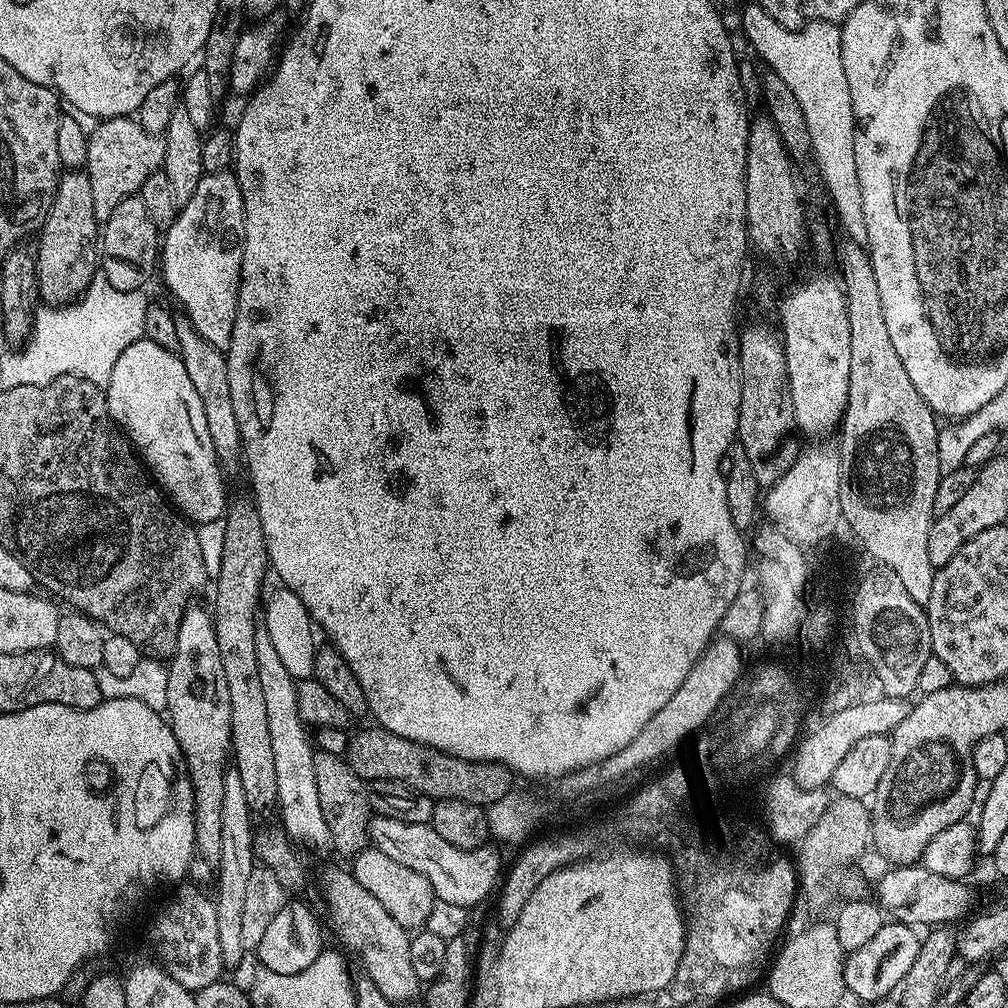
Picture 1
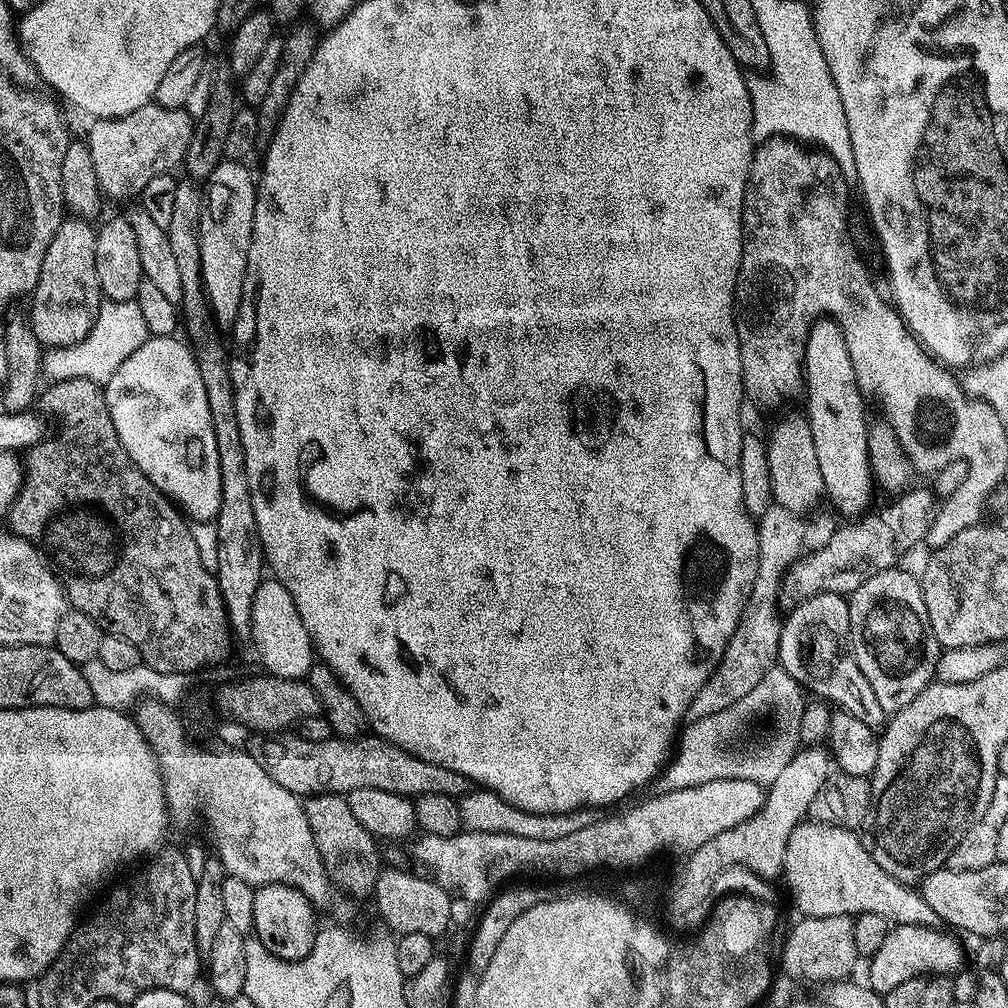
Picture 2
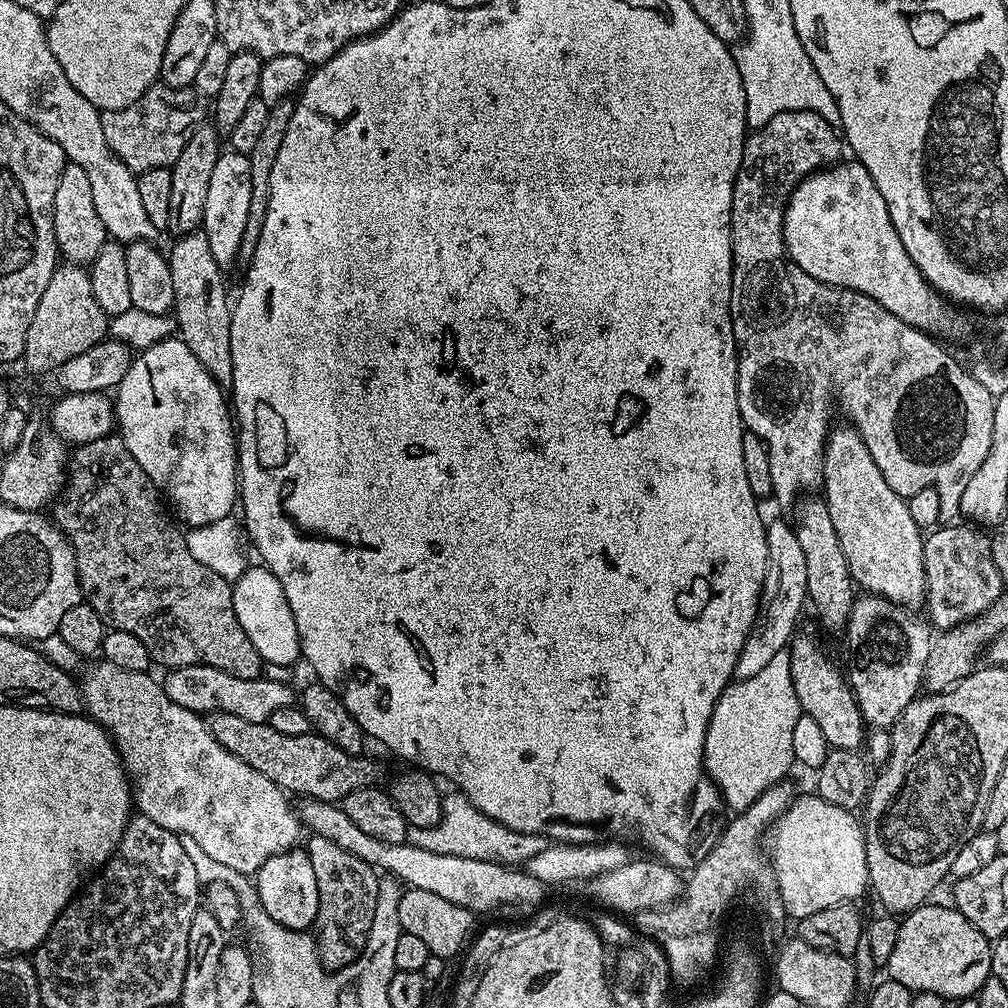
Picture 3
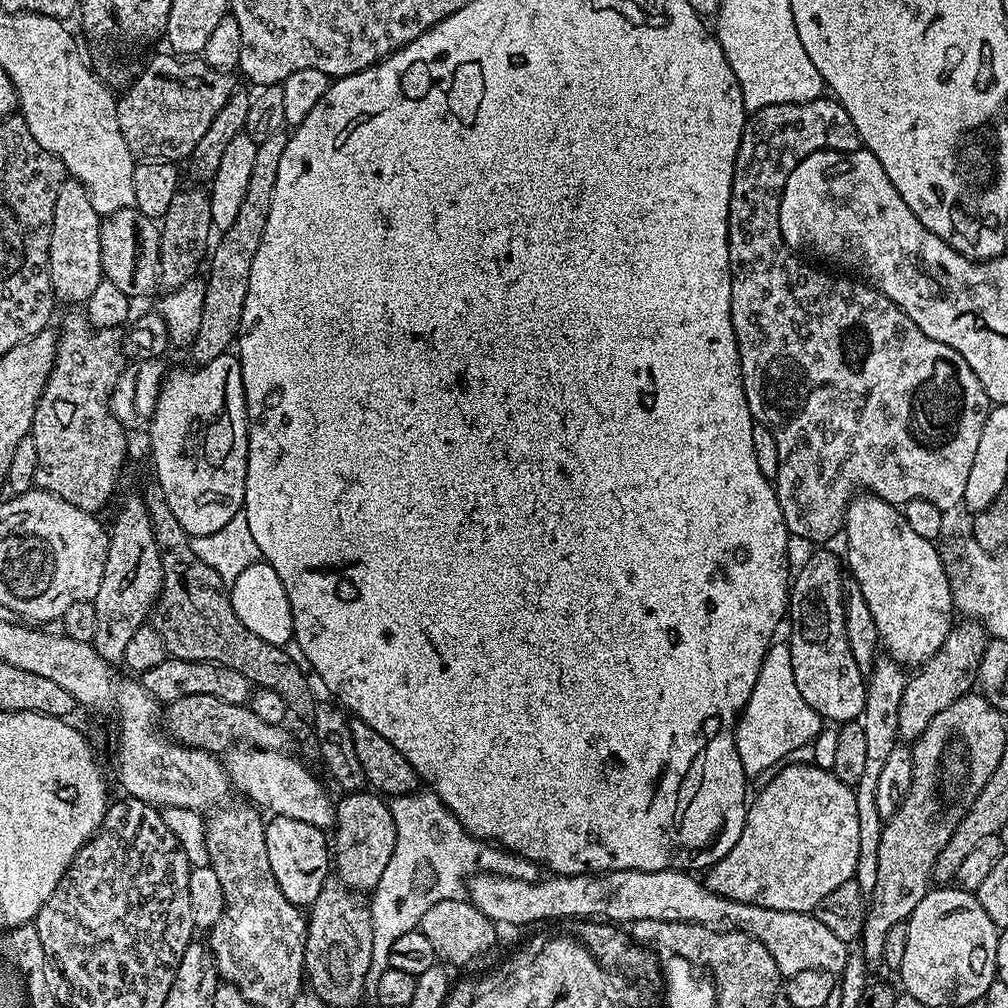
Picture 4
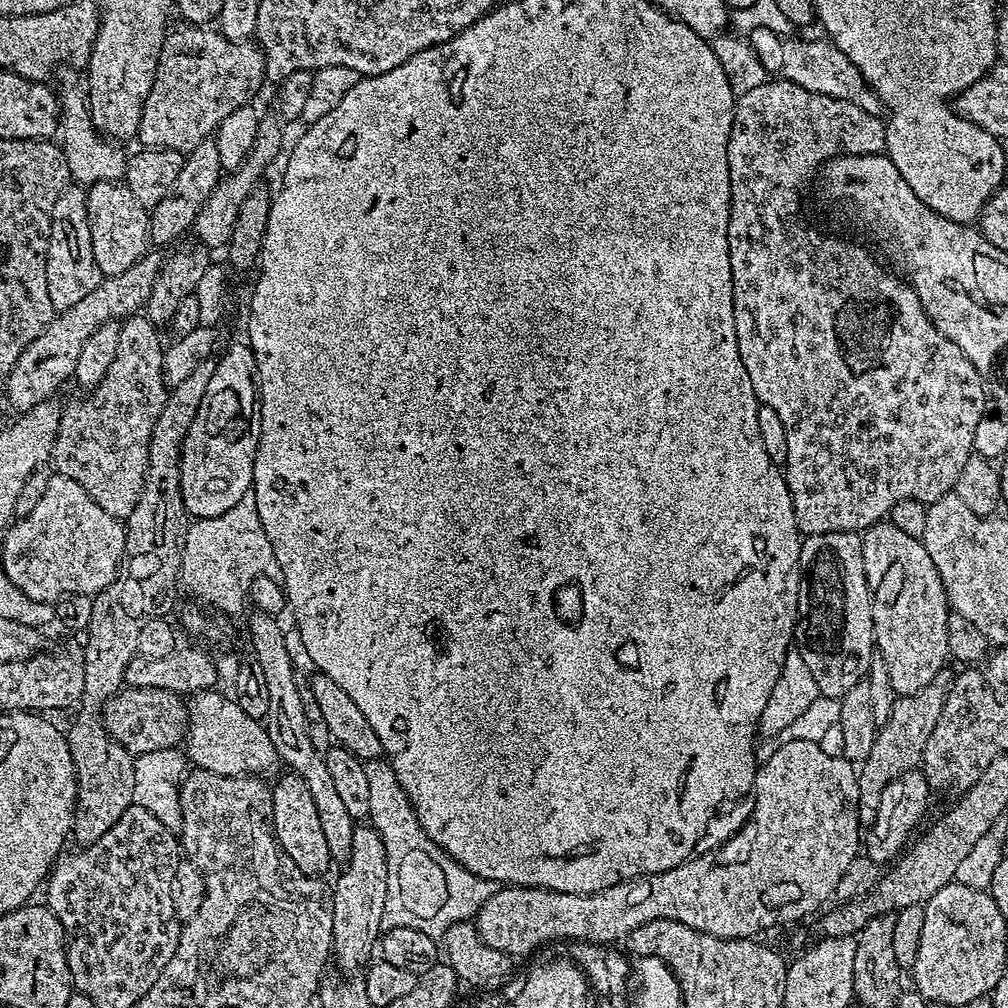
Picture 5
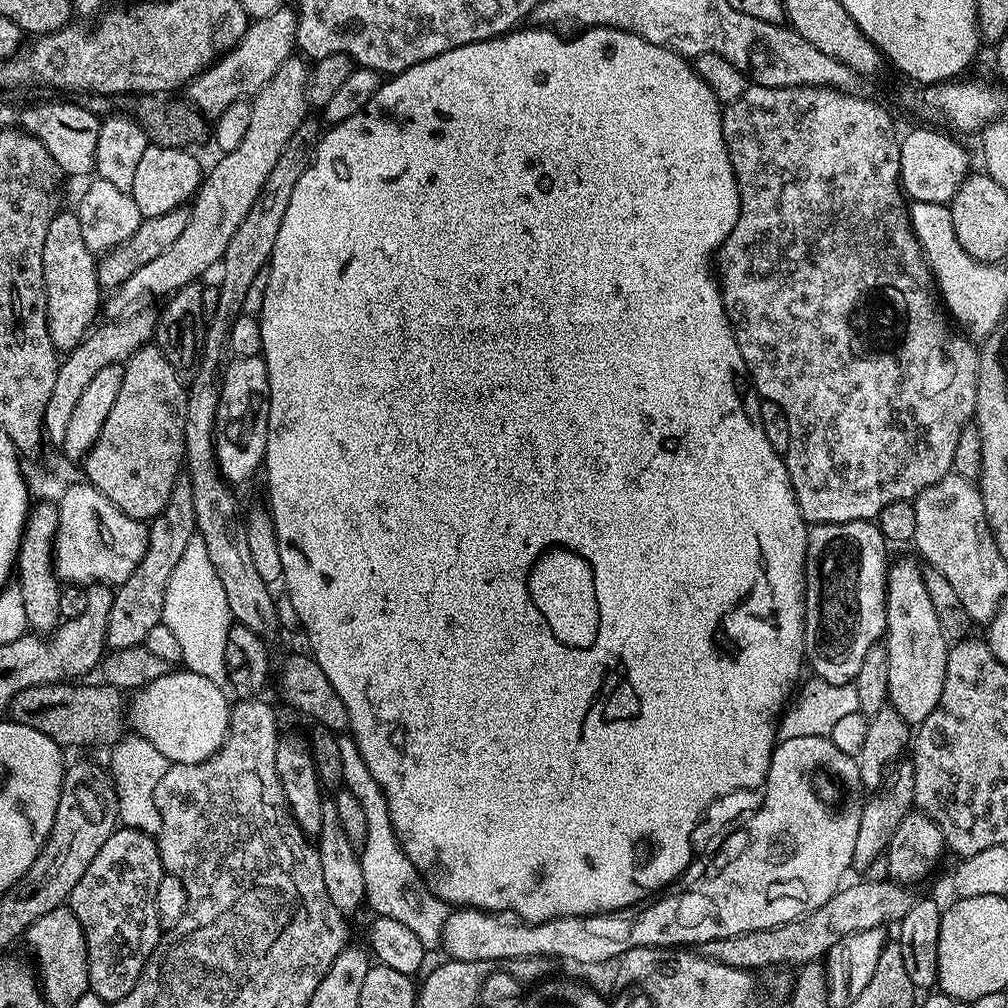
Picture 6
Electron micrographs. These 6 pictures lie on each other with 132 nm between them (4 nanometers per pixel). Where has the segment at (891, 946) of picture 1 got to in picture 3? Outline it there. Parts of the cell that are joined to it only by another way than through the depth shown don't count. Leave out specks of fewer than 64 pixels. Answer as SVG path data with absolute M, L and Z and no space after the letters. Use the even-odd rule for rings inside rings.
M936 903L922 904L900 920L898 943L894 946L894 954L890 954L888 959L887 975L894 982L902 982L902 986L906 986L913 994L917 992L938 994L948 1002L975 997L992 975L993 945L989 937L983 936L955 906Z

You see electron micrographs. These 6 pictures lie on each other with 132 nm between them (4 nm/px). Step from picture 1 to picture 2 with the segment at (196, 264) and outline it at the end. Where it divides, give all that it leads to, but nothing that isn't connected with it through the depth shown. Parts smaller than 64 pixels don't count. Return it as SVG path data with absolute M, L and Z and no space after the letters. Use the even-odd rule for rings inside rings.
M221 159L220 165L208 175L202 192L204 212L200 216L200 273L208 311L212 313L217 329L228 330L235 324L248 273L257 181L244 166L238 160Z

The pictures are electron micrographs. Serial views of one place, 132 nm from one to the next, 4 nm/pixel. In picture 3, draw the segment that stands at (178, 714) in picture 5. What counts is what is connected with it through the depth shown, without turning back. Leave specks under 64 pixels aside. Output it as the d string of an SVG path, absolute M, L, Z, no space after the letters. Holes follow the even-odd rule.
M215 711L207 717L208 729L234 754L234 758L242 758L246 766L254 766L258 774L266 774L270 782L274 782L287 793L298 792L302 798L343 801L346 794L354 790L373 787L380 776L376 764L367 760L367 755L351 756L346 754L334 742L315 731L306 734L281 734L269 724L246 722L246 718L238 718L238 714L226 714Z

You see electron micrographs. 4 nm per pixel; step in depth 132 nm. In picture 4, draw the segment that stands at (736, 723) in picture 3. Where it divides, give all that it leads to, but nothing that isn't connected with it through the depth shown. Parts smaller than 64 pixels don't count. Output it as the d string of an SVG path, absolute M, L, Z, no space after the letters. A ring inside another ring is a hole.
M787 641L771 643L759 668L754 690L737 720L735 744L744 773L754 778L766 769L777 767L796 749L811 743L823 726L823 717L799 693Z

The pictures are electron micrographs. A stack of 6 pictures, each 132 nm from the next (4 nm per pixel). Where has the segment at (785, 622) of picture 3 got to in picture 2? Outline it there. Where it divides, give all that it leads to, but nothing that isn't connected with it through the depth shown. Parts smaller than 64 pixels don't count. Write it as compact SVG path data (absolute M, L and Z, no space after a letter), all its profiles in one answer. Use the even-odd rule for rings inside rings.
M773 506L758 517L758 574L748 595L744 617L740 619L739 629L728 639L720 665L712 671L712 676L704 683L702 690L698 690L694 702L689 706L689 717L704 718L731 706L750 692L762 680L768 668L777 663L782 621L782 609L778 605L780 581L799 559L828 542L838 527L837 517L831 511L820 511L801 514Z

